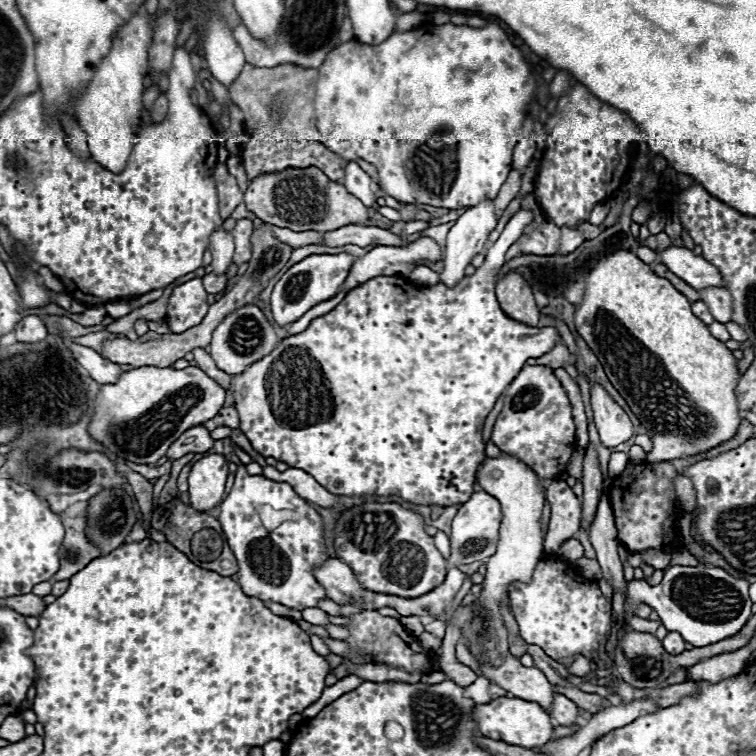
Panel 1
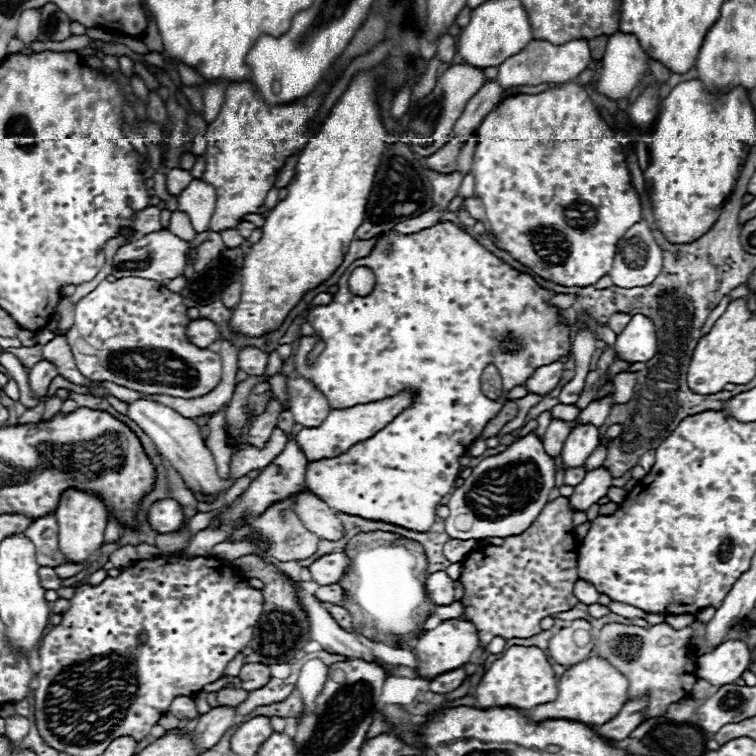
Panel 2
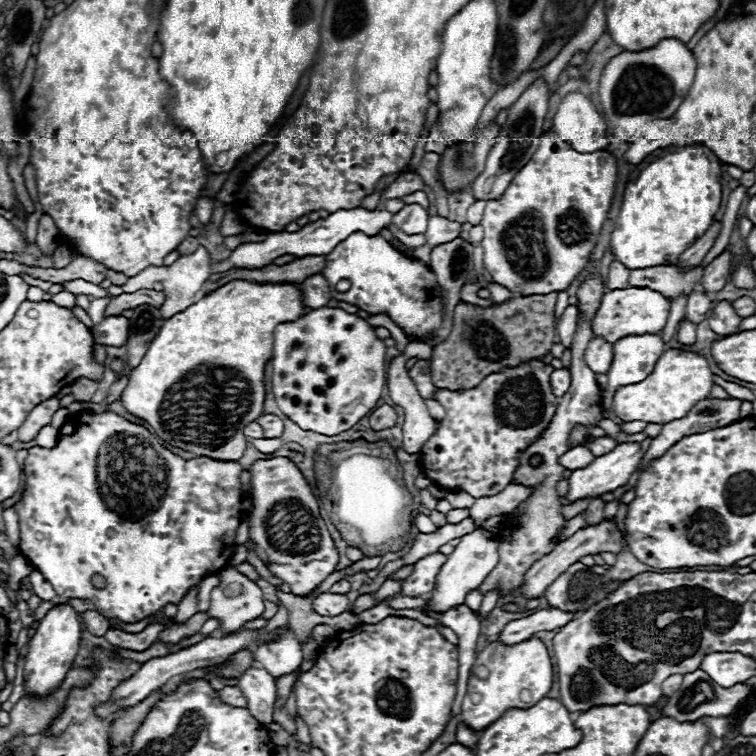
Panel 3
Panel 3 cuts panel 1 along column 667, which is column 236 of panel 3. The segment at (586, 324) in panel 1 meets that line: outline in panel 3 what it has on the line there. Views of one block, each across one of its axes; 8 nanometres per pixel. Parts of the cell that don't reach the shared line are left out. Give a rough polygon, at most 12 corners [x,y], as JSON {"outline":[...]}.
{"outline":[[232,280],[164,322],[120,402],[240,460],[300,284]]}

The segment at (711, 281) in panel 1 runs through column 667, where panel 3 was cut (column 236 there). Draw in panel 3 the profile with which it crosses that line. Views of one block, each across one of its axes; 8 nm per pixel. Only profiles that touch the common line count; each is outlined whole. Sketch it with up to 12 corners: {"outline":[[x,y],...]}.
{"outline":[[338,210],[298,232],[274,232],[230,254],[260,268],[282,254],[318,256],[352,232],[378,234],[388,210]]}

